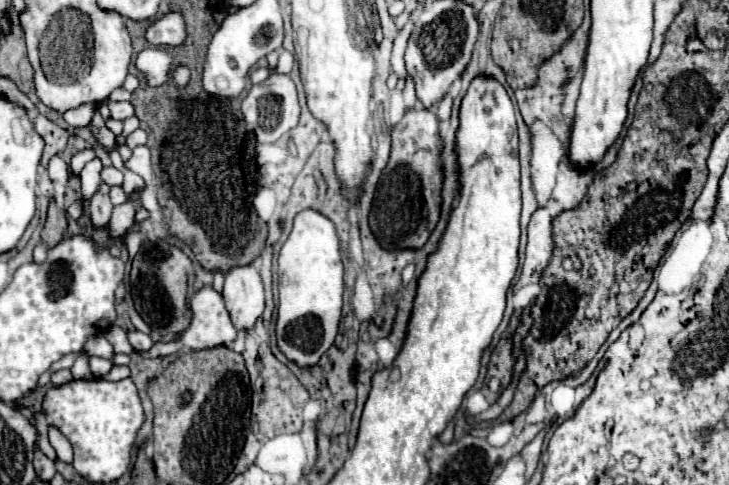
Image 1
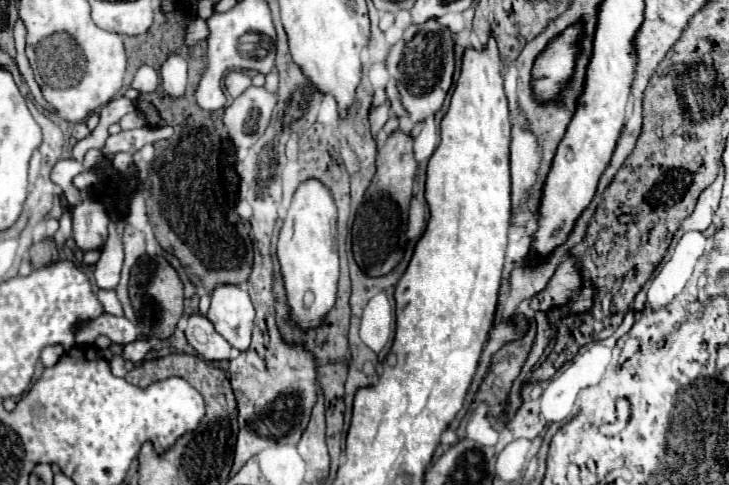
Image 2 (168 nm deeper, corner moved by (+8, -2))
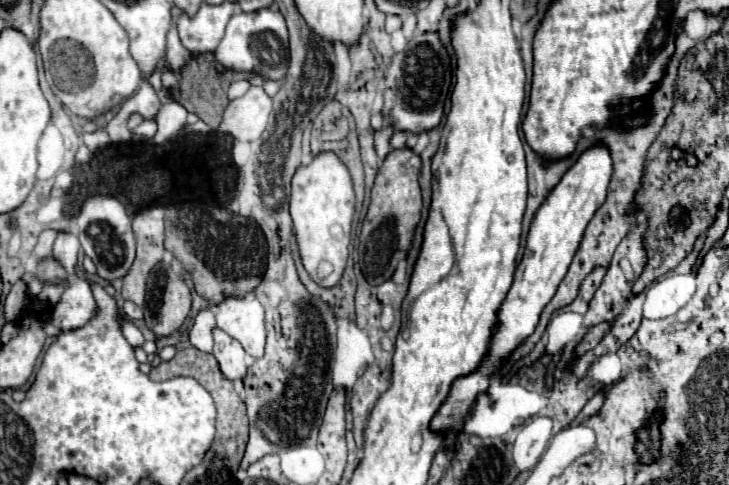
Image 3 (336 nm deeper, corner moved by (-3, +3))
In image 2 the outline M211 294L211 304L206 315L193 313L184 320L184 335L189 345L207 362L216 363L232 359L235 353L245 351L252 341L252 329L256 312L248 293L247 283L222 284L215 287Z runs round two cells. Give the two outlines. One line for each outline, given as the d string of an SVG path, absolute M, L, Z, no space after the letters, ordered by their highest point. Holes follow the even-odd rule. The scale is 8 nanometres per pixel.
M247 283L218 285L210 294L211 304L206 316L213 323L215 330L231 344L235 353L247 350L252 341L252 329L254 329L256 319L256 312L248 293Z
M193 313L184 323L187 324L187 327L183 325L183 330L189 345L207 362L230 361L235 356L234 348L217 333L206 315Z

